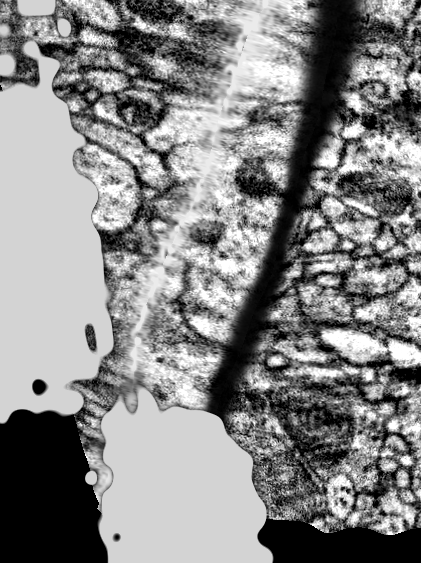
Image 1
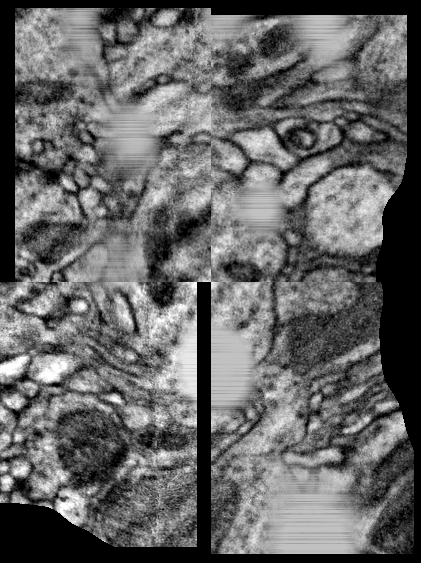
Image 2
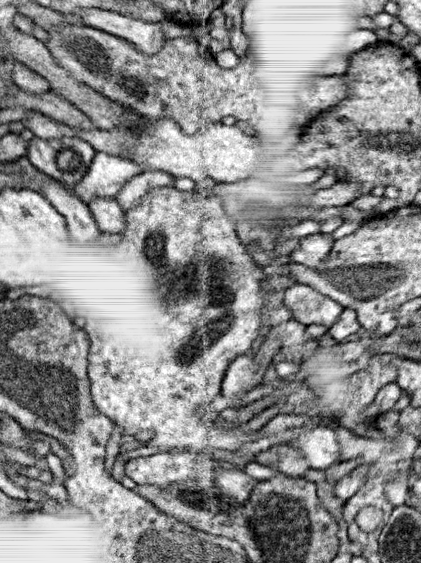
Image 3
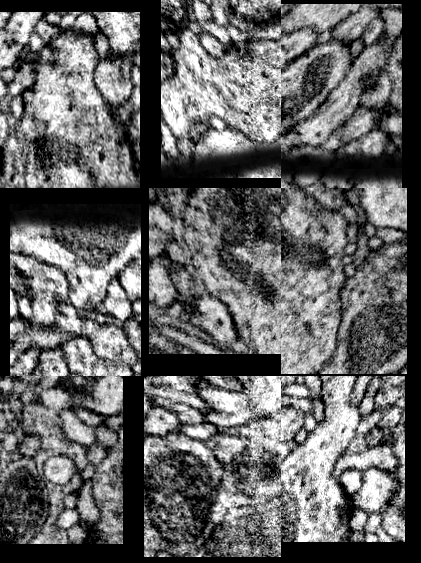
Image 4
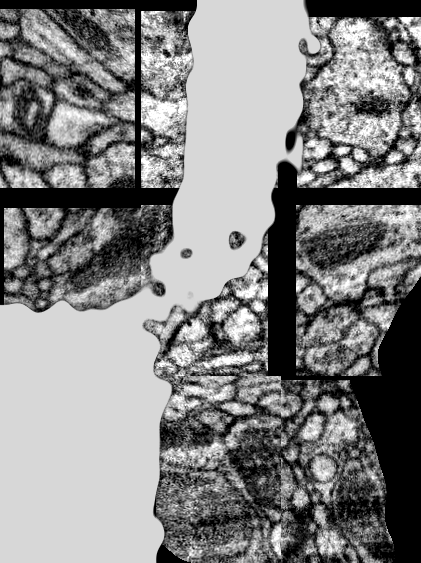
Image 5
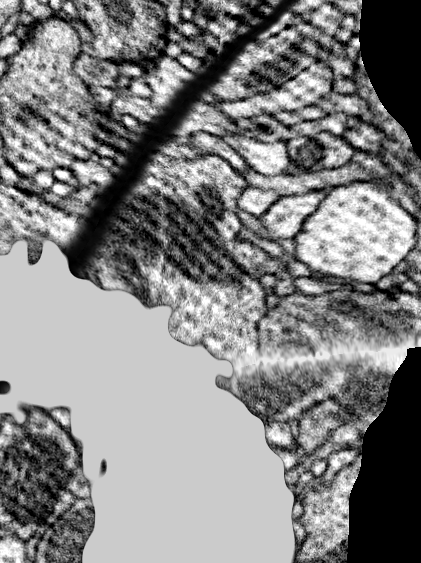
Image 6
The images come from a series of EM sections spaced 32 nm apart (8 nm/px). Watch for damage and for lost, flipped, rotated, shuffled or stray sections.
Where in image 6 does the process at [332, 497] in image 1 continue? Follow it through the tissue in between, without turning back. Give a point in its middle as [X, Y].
[7, 557]

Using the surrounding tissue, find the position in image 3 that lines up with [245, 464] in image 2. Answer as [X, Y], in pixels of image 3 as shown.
[128, 520]

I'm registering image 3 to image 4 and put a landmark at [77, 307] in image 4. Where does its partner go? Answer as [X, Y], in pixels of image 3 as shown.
[389, 329]

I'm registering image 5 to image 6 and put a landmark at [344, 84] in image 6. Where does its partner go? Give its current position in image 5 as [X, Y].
[6, 29]

